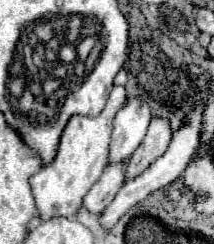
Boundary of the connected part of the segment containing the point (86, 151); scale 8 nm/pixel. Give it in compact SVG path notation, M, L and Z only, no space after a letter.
M113 86L109 100L103 108L103 112L95 118L87 116L73 116L63 130L59 152L55 160L41 168L33 178L29 178L33 198L37 204L37 214L41 220L49 220L55 216L75 216L77 210L83 206L83 198L89 192L89 188L101 178L103 170L109 166L109 140L111 140L111 128L113 118L117 110L125 104L127 92L123 86Z

